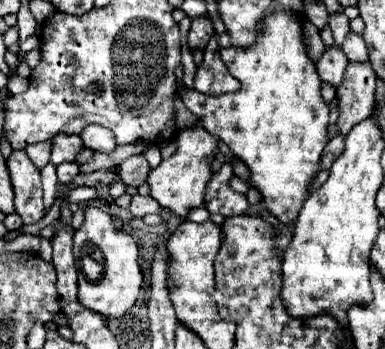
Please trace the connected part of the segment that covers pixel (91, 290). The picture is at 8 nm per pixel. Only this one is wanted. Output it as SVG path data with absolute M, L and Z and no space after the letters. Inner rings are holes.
M86 208L82 226L74 232L74 260L78 268L80 302L102 316L124 316L136 302L142 288L142 270L138 264L138 244L116 228L114 218L100 208Z

